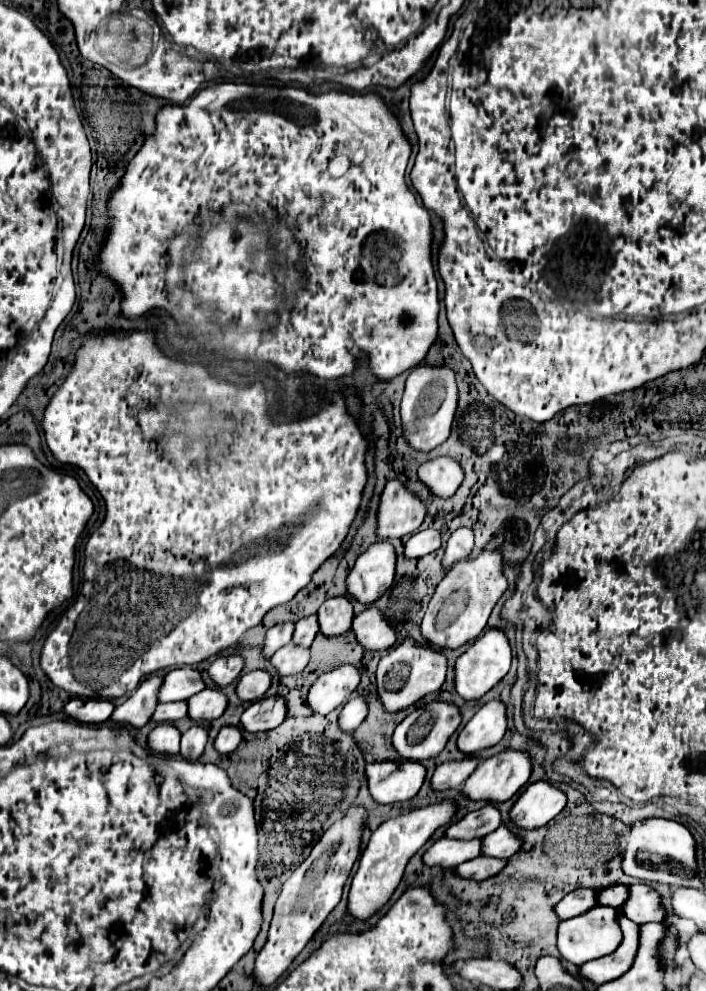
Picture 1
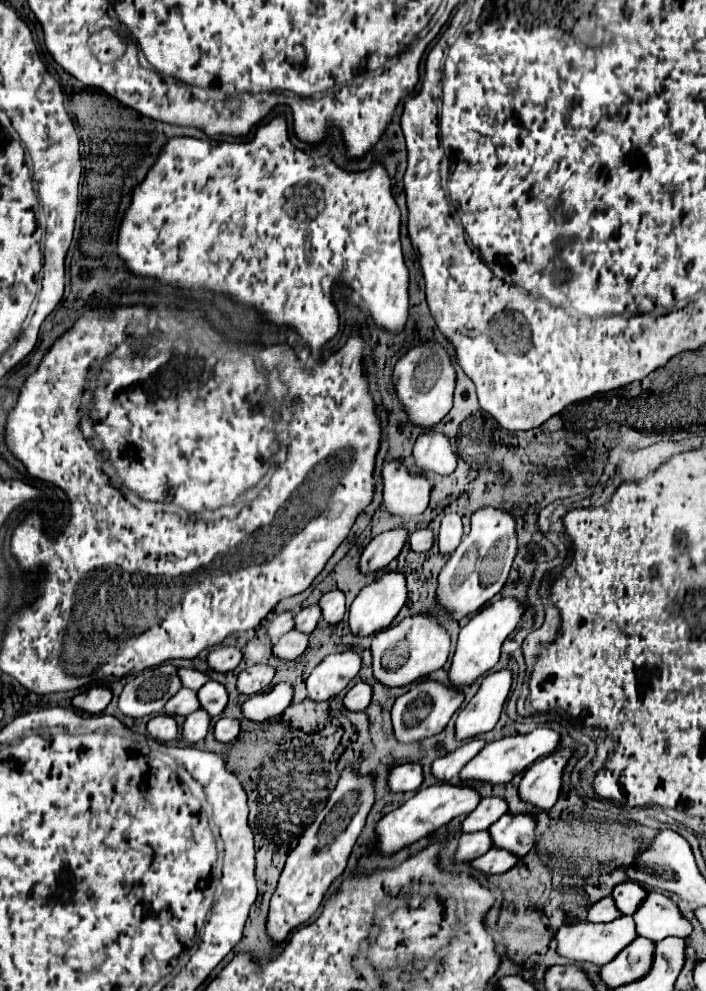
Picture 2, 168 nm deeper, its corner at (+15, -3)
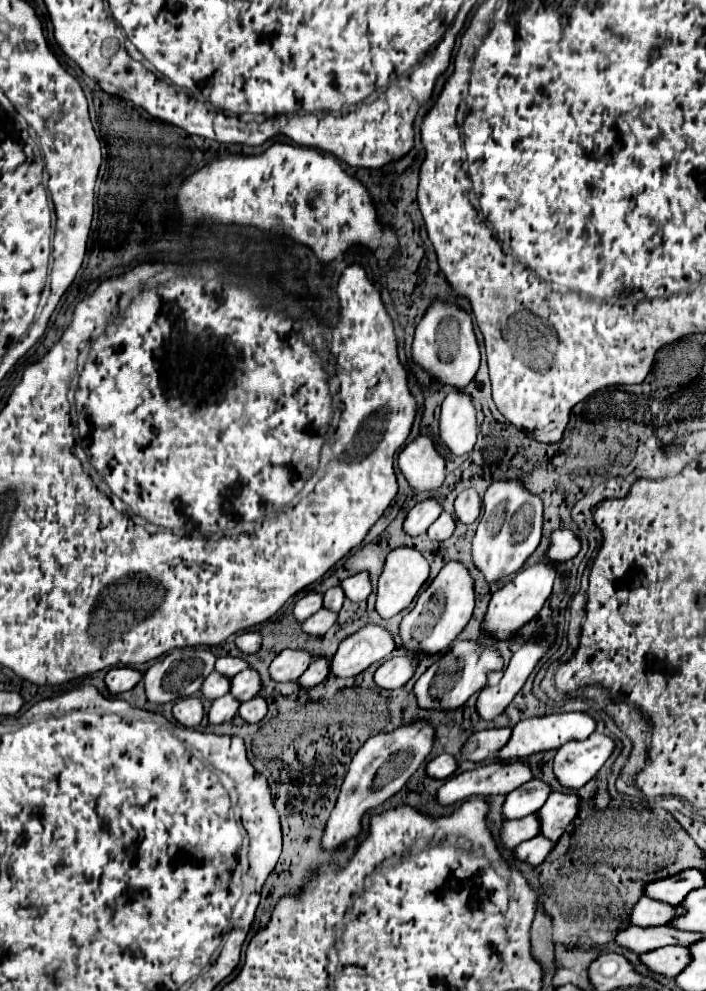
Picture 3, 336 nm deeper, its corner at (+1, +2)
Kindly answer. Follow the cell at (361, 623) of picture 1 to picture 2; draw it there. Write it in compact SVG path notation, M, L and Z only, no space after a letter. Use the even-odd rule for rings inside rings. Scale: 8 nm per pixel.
M386 570L378 580L364 586L350 606L350 628L354 636L370 636L390 626L408 596L406 576Z

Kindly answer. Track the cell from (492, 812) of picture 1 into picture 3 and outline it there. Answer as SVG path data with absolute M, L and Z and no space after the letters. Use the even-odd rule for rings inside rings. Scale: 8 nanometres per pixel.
M532 779L520 785L518 789L506 795L506 801L502 805L504 819L522 819L526 815L532 815L544 805L548 793L550 793L550 787L540 779Z

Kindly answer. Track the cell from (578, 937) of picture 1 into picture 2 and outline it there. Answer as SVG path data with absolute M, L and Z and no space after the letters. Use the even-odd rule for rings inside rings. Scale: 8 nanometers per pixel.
M624 916L608 924L578 922L572 926L562 926L556 934L556 944L558 944L558 954L564 958L570 958L574 962L594 962L598 966L604 966L612 958L616 958L616 954L620 954L620 950L624 950L624 946L628 946L628 942L632 942L636 936L638 936L636 924L632 916Z

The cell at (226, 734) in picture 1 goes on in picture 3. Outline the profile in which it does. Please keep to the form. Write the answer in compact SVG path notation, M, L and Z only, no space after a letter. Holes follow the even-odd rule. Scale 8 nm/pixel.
M254 697L254 699L250 699L250 701L246 701L246 703L240 705L238 715L240 715L246 723L258 723L258 721L262 721L262 717L266 715L266 701L260 699L260 697Z

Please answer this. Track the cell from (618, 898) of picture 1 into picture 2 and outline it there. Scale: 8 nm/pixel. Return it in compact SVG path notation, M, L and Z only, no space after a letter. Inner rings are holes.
M630 880L618 884L612 894L618 910L628 916L640 908L640 902L644 902L646 896L648 896L648 890L644 886L640 886L638 882L630 882Z

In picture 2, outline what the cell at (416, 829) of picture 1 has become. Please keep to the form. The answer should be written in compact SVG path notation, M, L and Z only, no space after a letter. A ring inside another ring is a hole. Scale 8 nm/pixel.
M438 782L434 786L420 788L398 810L390 812L388 816L384 816L380 820L380 824L376 828L376 834L378 834L378 850L382 850L384 854L398 852L406 844L412 844L416 840L428 836L436 828L444 826L452 818L456 818L460 814L470 814L478 806L478 802L480 802L480 794L474 788L470 788L470 786L452 786L452 784L446 784L446 782Z

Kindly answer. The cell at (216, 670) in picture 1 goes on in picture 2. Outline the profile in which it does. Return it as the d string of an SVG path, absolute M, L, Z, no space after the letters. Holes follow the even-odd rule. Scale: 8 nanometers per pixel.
M216 646L208 656L208 664L218 672L234 670L240 664L240 660L242 660L242 650L234 646Z

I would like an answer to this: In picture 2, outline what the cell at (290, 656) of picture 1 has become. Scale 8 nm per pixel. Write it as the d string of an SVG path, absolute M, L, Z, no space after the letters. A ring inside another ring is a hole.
M290 630L288 634L284 634L276 644L274 644L274 654L278 658L284 660L292 660L296 656L300 656L308 646L308 634L298 632L298 630Z

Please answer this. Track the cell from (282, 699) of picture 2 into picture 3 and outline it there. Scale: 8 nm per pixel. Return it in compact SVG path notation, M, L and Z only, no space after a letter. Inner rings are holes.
M316 659L316 661L312 661L310 667L302 673L304 681L302 681L302 679L296 681L298 687L300 687L300 689L312 689L312 687L320 685L320 683L328 677L328 665L330 665L328 659Z

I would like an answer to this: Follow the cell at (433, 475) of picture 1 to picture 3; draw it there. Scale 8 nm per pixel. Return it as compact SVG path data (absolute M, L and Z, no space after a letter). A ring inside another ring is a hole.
M452 391L442 403L440 439L452 455L466 455L476 443L476 411L464 391Z

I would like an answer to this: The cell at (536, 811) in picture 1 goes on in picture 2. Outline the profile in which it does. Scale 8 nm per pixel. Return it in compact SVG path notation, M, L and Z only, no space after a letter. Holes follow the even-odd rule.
M560 748L546 758L534 762L518 786L520 798L534 804L540 810L548 810L556 804L562 788L562 770L574 756L574 748Z

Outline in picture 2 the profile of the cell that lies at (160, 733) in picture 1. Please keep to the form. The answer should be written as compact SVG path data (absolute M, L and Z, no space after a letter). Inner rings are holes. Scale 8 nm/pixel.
M158 714L154 718L150 718L148 722L148 732L152 738L160 740L160 742L170 742L178 736L178 724L174 716L168 714Z

